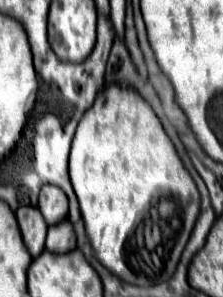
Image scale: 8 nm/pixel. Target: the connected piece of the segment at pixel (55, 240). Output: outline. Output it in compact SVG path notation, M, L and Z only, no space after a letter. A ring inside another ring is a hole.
M65 217L57 225L51 225L49 227L45 249L53 251L53 253L67 253L67 251L73 251L75 249L75 243L77 243L75 229L73 229L71 221Z

